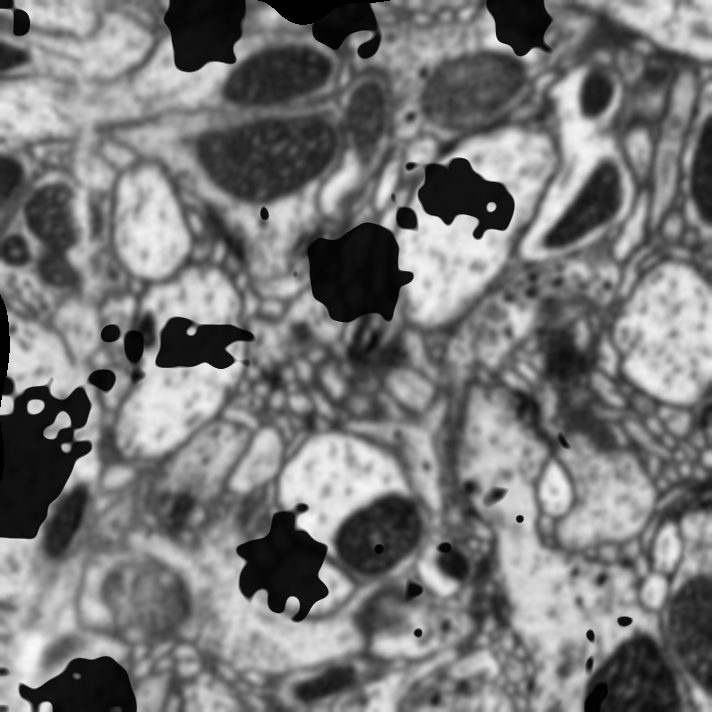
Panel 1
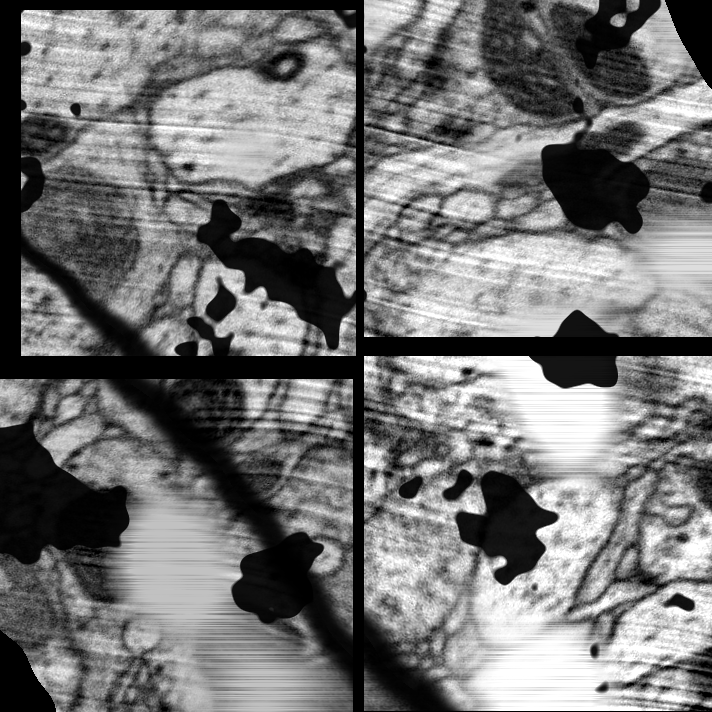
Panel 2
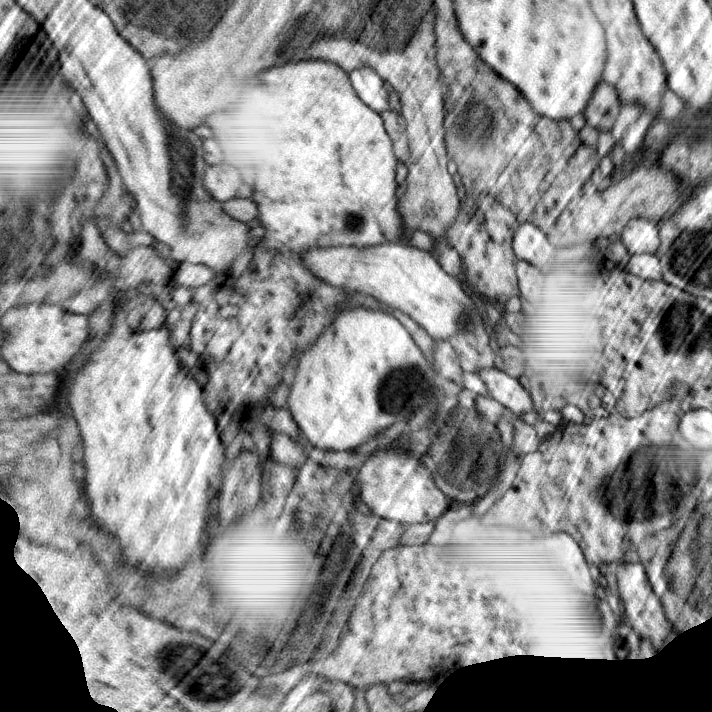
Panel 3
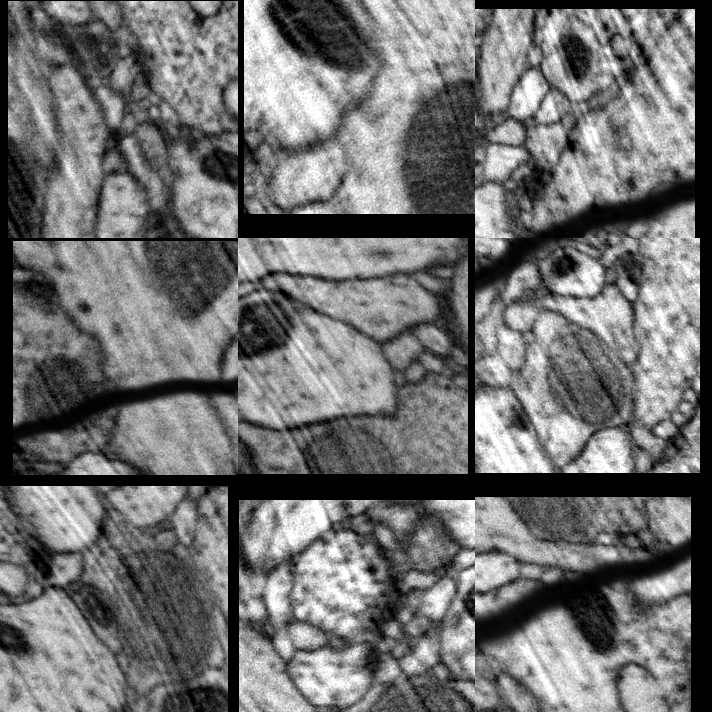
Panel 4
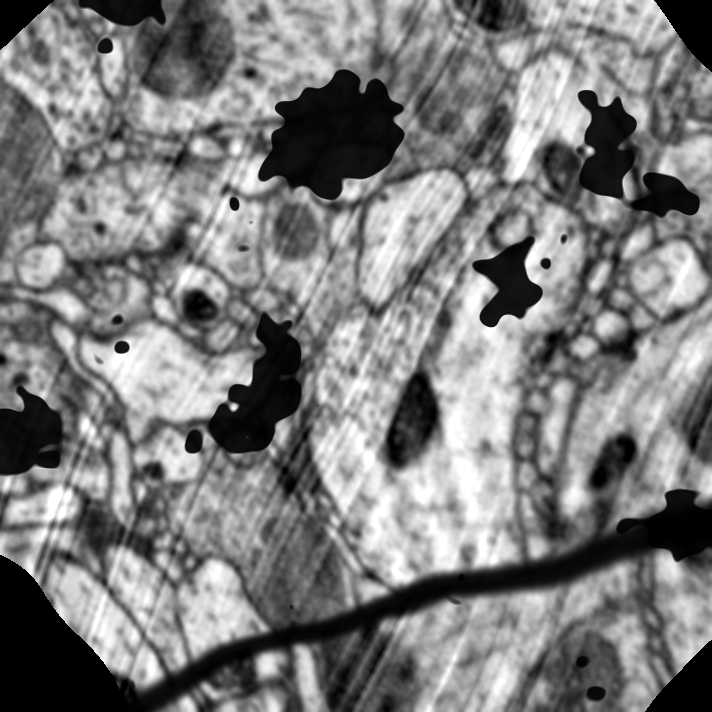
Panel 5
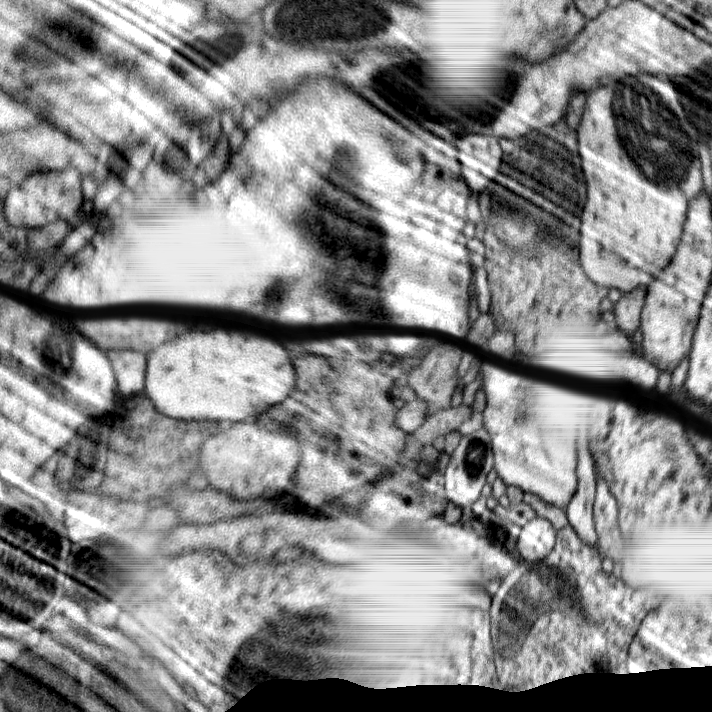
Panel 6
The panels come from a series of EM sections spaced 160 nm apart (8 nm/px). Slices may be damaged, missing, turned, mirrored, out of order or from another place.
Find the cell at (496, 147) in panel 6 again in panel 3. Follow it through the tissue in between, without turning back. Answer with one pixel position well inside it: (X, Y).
(371, 84)

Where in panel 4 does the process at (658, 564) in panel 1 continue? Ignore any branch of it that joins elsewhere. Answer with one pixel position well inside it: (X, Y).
(527, 95)

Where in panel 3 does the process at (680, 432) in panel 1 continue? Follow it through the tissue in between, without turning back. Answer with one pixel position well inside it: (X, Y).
(604, 108)

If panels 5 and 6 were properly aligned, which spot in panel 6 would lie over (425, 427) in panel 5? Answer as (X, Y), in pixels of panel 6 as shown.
(292, 270)

